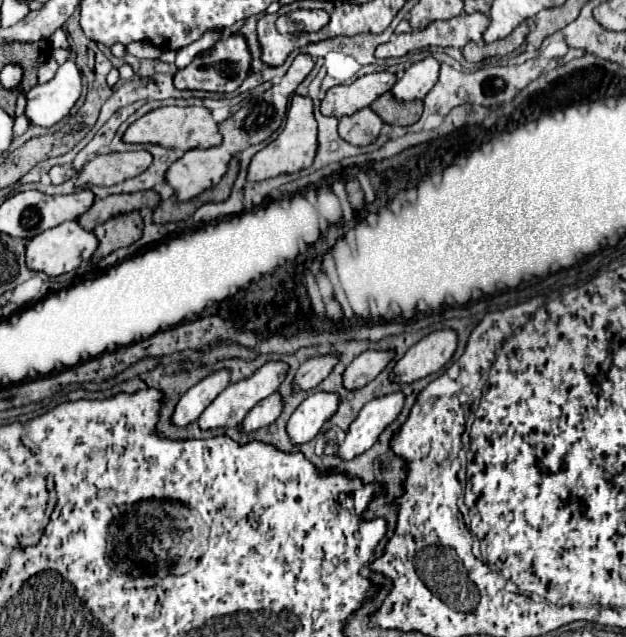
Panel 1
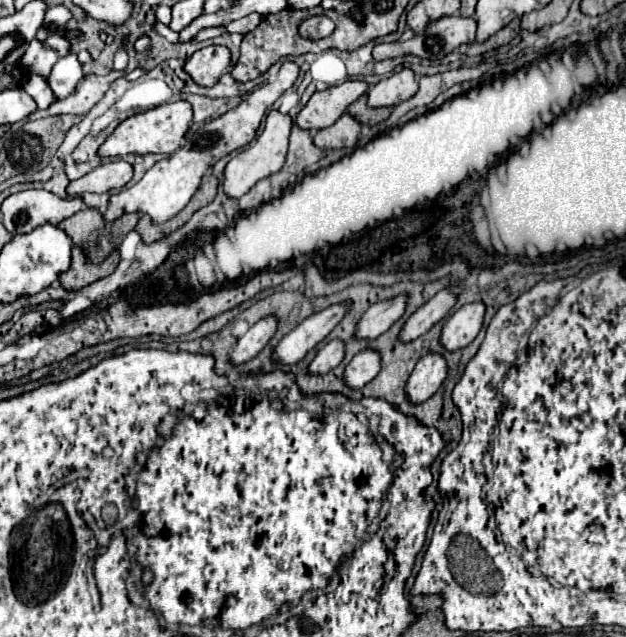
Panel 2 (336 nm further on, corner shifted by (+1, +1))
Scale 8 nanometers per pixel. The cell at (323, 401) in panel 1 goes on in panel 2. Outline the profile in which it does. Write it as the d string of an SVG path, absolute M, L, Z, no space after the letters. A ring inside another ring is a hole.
M368 347L368 349L362 349L348 365L346 365L346 371L344 371L344 381L348 387L352 389L360 389L364 387L368 381L372 381L378 371L380 371L380 355L376 349Z

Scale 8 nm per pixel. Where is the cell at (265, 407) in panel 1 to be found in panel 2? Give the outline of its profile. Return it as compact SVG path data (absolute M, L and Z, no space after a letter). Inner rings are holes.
M334 339L334 341L328 341L320 351L318 355L314 357L314 361L310 363L310 373L328 373L330 369L334 369L336 365L340 365L340 361L344 359L344 343L342 339Z

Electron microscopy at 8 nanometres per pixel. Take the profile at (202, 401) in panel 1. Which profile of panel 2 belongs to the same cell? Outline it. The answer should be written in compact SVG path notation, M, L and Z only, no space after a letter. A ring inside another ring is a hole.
M266 317L260 319L258 323L254 323L246 335L242 335L234 347L234 351L230 353L230 361L232 363L246 363L252 357L256 357L264 345L274 337L278 329L278 319L276 317Z

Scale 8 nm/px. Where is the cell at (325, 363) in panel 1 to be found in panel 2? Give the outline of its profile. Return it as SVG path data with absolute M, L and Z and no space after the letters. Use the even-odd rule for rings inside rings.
M398 295L394 299L374 303L360 319L356 327L356 335L360 339L376 339L404 315L406 303L408 303L408 295Z

